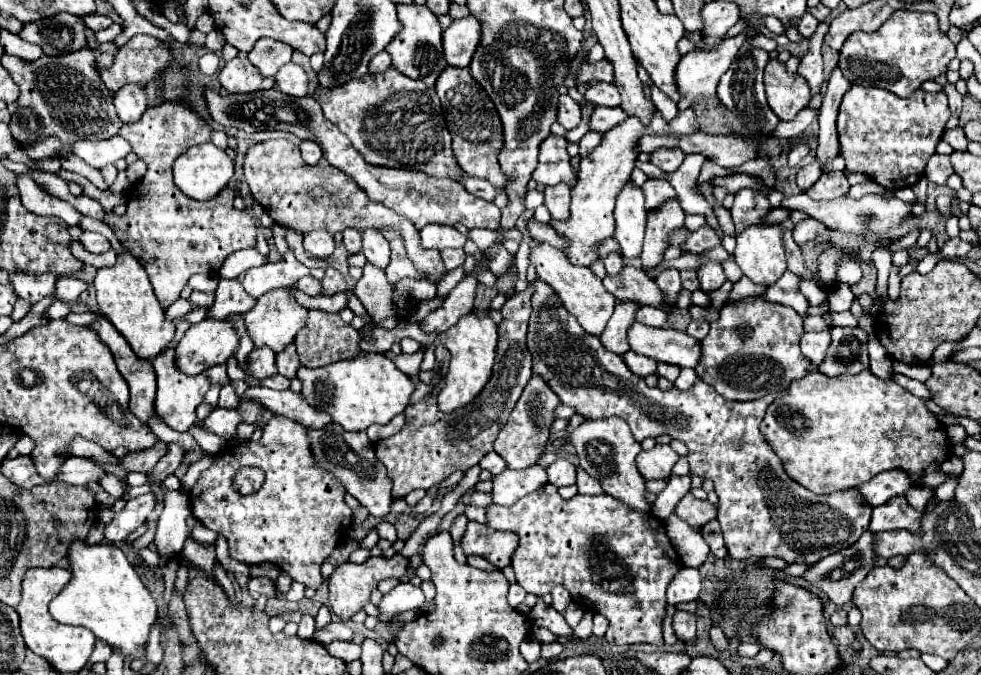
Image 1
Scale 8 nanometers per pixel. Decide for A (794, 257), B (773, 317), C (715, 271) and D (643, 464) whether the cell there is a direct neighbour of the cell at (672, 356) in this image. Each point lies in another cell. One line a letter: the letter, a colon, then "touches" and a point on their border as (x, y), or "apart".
A: apart
B: touches (701, 354)
C: apart
D: apart

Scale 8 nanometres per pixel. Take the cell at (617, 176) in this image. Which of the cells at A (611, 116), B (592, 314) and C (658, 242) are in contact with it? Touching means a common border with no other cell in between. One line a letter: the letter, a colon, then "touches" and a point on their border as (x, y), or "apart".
A: touches (617, 124)
B: touches (573, 263)
C: apart

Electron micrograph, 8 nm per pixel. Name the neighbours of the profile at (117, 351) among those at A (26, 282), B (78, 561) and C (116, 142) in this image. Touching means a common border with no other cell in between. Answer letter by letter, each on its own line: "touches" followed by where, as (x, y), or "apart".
A: apart
B: apart
C: apart

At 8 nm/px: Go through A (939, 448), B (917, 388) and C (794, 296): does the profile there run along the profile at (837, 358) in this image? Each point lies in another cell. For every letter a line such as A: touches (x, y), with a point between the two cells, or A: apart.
A: touches (840, 375)
B: apart
C: apart

